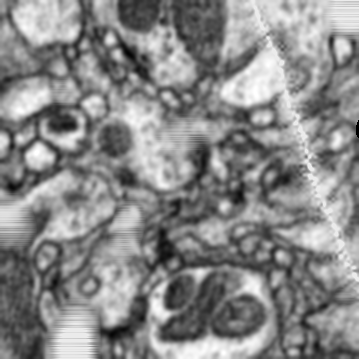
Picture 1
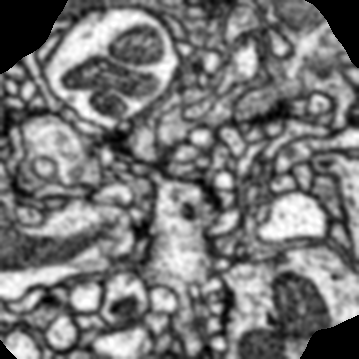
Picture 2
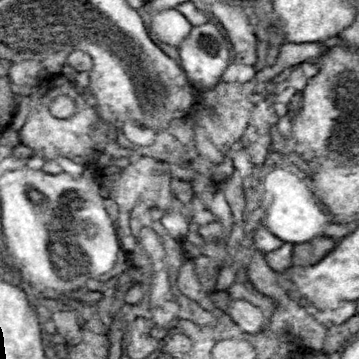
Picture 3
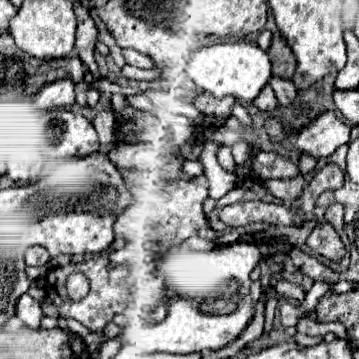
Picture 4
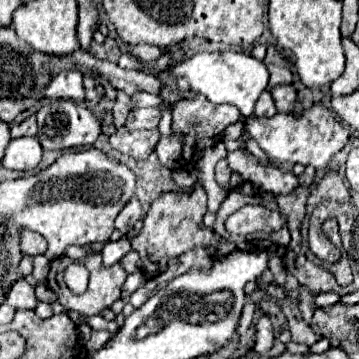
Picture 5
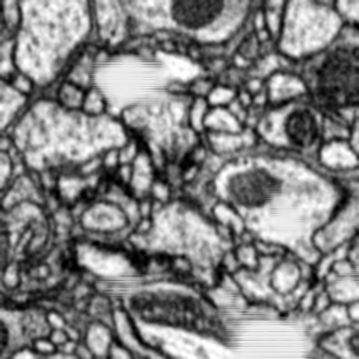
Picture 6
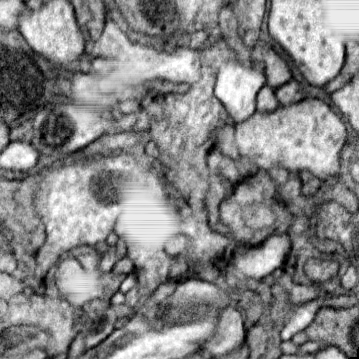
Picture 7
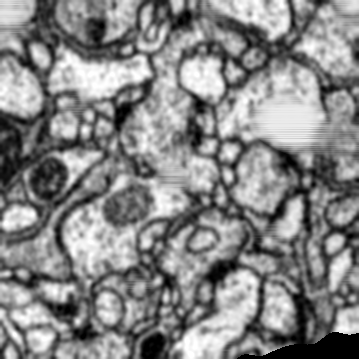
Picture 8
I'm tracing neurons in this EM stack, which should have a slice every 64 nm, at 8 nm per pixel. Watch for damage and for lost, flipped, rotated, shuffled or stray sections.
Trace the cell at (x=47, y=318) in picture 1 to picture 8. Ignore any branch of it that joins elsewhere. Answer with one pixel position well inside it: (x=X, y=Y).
(x=42, y=341)

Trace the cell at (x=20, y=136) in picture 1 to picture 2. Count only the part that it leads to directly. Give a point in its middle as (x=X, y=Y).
(x=86, y=321)

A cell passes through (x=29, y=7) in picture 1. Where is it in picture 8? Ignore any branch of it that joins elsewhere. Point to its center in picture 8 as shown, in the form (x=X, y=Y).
(x=12, y=87)

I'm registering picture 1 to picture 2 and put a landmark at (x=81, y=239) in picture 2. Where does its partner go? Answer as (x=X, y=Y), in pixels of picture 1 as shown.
(x=71, y=205)

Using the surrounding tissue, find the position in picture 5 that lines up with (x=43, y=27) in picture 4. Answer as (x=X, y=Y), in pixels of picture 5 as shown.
(x=45, y=18)

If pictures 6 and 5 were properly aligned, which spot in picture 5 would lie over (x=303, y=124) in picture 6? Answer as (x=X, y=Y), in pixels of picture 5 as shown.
(x=55, y=124)

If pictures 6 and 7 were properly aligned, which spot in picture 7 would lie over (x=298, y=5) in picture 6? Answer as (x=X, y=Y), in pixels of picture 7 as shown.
(x=60, y=5)

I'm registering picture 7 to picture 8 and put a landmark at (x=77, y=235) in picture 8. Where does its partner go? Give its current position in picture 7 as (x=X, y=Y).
(x=64, y=195)

